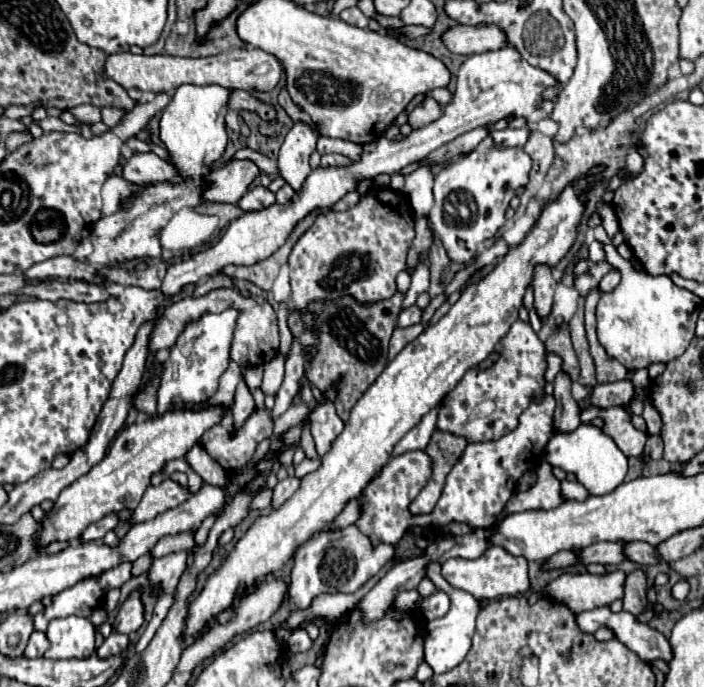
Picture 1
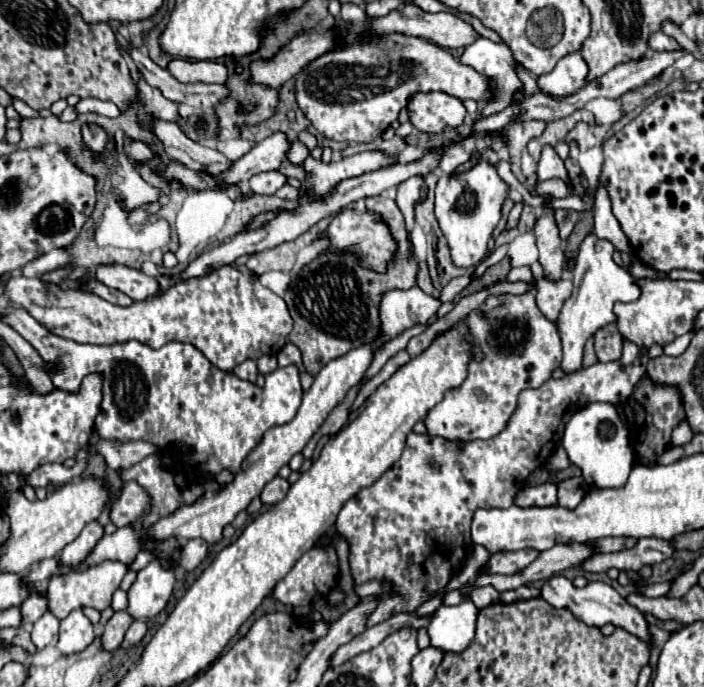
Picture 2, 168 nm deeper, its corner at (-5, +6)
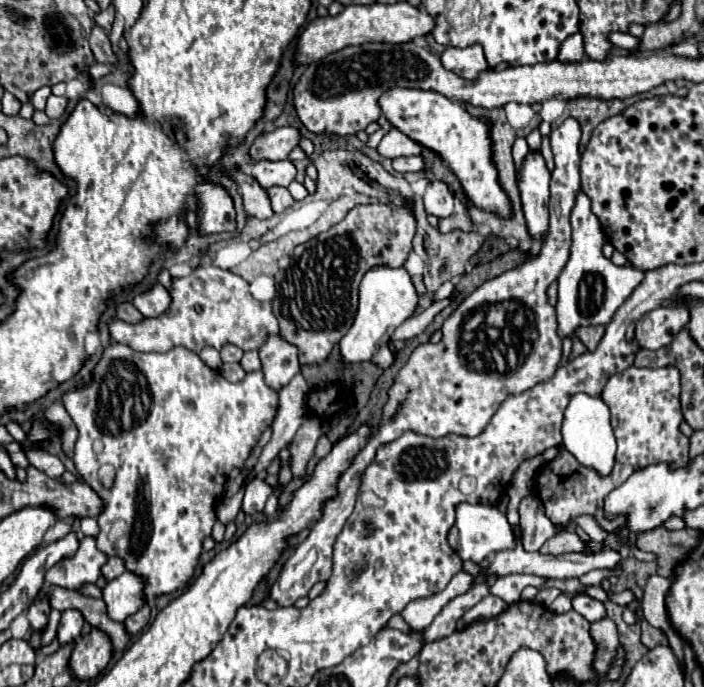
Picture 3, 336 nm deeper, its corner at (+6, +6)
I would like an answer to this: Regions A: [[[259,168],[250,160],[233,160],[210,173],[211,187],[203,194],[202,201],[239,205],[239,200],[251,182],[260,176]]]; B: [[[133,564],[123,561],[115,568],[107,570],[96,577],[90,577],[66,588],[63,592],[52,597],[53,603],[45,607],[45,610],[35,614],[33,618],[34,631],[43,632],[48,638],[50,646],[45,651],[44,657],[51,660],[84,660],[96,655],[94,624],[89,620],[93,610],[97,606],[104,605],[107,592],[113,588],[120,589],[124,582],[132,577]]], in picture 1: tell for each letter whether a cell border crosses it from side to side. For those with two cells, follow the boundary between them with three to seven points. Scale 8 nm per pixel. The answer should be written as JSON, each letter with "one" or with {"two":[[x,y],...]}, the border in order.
{"A":"one","B":{"two":[[88,618],[74,614],[54,617],[48,622],[45,632]]}}

